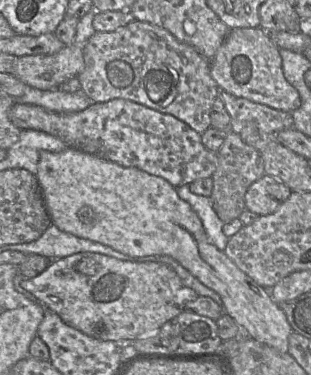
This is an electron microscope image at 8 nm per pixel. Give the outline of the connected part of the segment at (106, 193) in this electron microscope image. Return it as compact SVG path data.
M66 148L61 152L42 151L35 176L52 224L61 231L104 244L131 257L172 257L220 296L223 312L234 319L242 328L243 334L279 352L288 352L288 339L293 330L282 308L272 300L267 289L258 285L224 251L209 242L197 213L186 201L179 198L177 189L168 181L138 168L124 167L75 148Z

